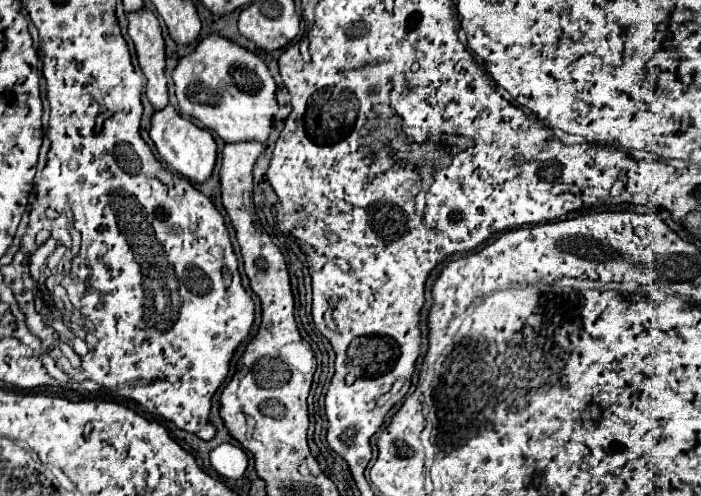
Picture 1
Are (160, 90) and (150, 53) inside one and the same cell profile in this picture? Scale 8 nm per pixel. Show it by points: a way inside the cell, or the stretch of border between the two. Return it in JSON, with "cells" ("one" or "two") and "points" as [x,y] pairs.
{"cells":"one","points":[[158,86],[144,56]]}

